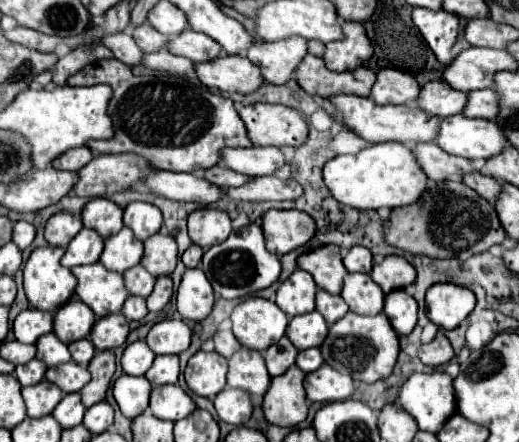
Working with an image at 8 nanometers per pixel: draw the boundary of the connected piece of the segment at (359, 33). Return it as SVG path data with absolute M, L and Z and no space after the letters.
M342 21L344 39L326 43L322 61L330 71L348 71L358 67L362 61L372 57L372 45L360 23Z

